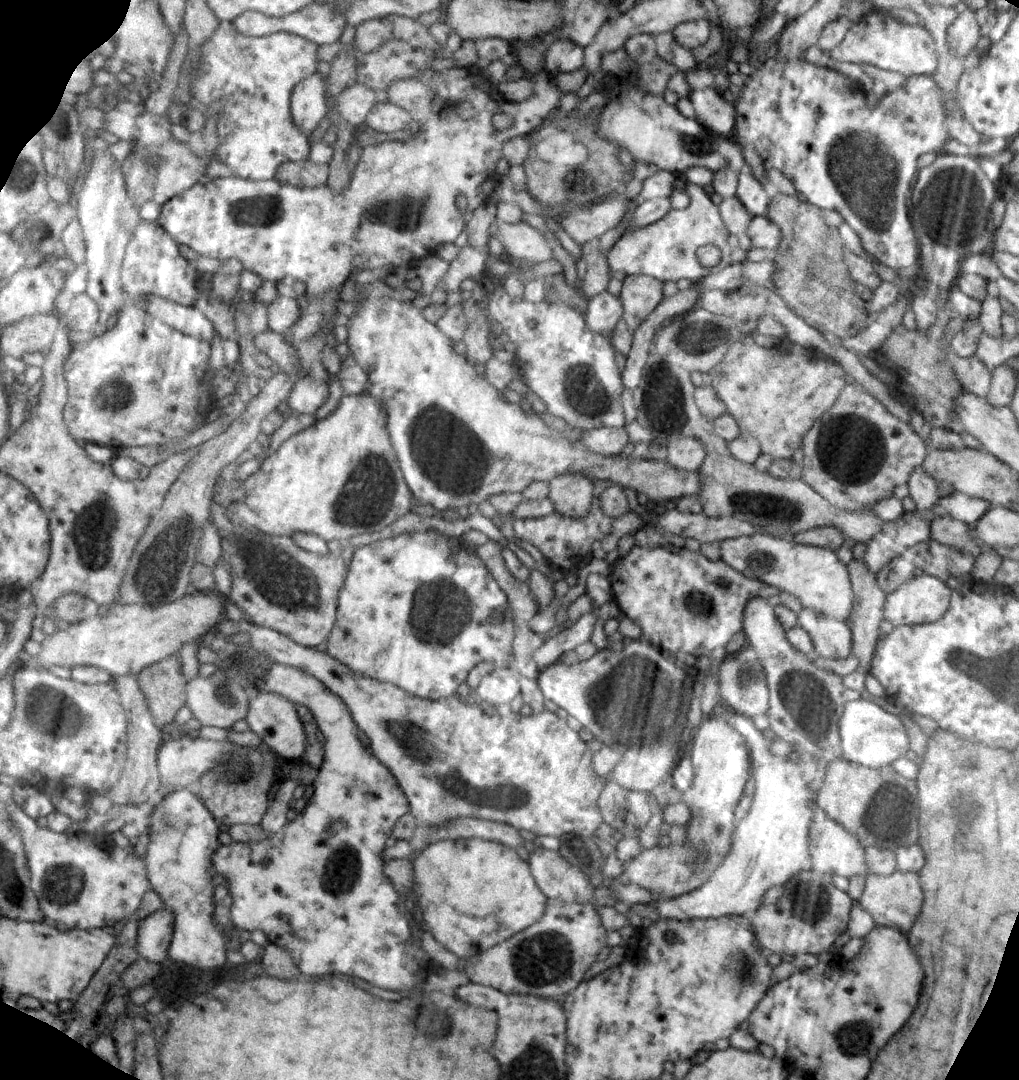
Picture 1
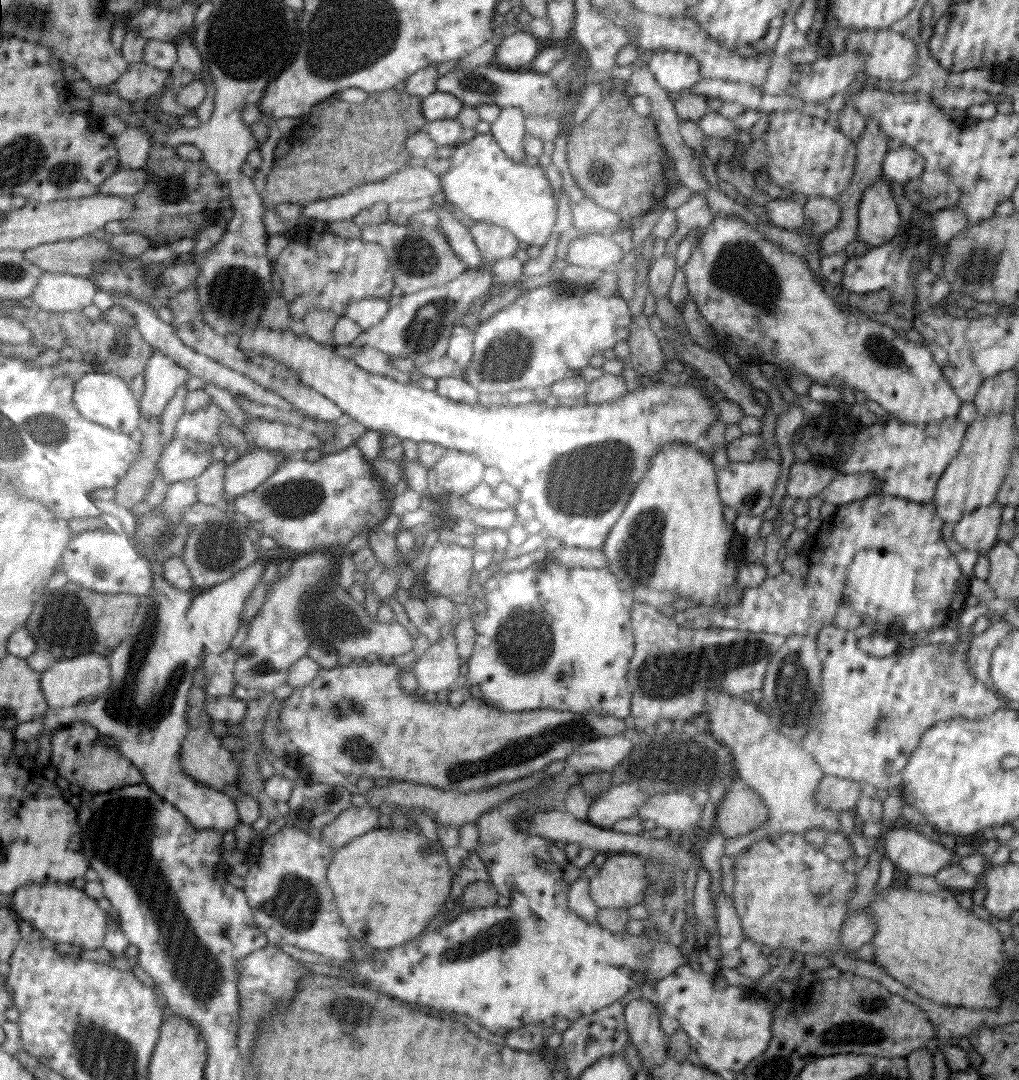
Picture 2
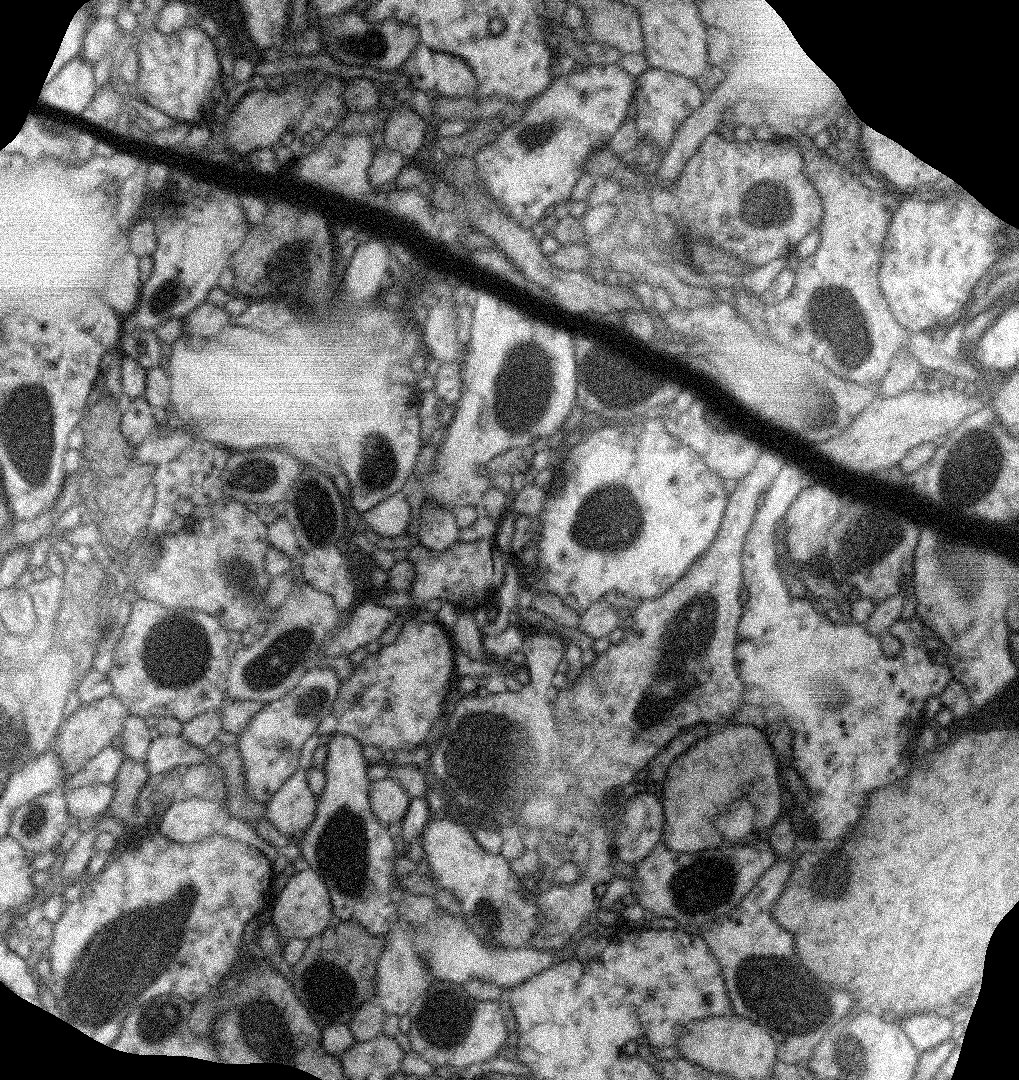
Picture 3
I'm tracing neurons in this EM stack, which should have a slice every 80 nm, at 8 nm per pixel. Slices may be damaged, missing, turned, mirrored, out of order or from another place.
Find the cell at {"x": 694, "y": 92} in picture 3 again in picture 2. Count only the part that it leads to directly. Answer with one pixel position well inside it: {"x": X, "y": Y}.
{"x": 909, "y": 459}

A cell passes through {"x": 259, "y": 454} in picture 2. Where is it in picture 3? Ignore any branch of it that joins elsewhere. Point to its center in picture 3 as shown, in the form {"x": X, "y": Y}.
{"x": 350, "y": 846}

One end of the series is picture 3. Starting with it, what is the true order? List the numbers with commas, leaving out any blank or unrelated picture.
3, 1, 2

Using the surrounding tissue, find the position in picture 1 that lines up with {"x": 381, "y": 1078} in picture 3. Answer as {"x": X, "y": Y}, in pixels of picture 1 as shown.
{"x": 892, "y": 918}

